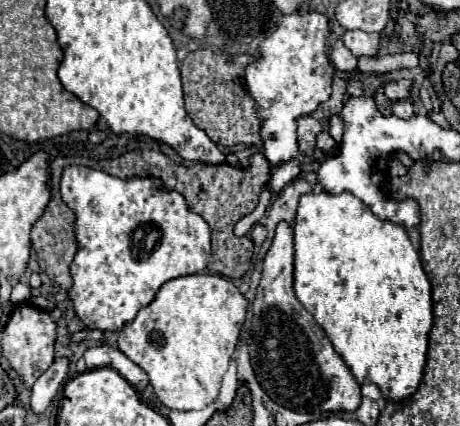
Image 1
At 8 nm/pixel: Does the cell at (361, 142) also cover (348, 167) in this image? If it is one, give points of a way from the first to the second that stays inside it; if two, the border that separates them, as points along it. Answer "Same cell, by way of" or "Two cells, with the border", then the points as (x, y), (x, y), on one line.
Same cell, by way of (355, 155)

